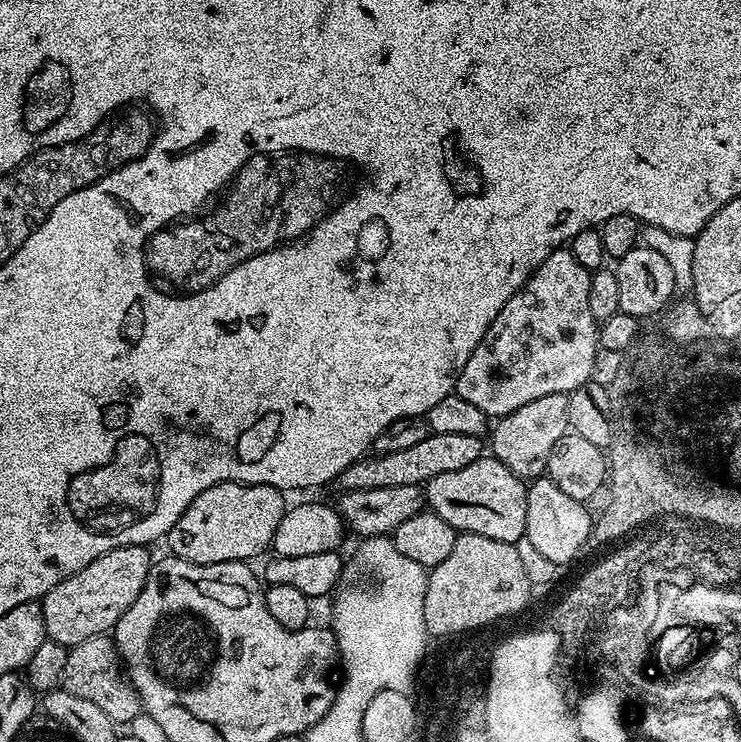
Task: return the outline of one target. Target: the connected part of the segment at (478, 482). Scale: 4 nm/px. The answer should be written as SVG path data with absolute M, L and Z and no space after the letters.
M491 454L480 456L470 466L462 466L462 470L450 470L450 474L438 474L438 478L430 478L426 485L426 504L431 511L438 514L445 522L450 522L457 533L469 532L482 534L486 538L494 538L498 542L516 544L525 537L526 530L526 498L528 484L515 476L502 462Z

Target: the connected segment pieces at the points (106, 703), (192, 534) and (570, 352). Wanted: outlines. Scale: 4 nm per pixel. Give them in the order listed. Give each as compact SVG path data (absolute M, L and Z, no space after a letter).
M111 635L86 638L86 642L78 642L68 649L66 670L62 670L60 682L70 694L78 694L78 698L94 702L94 706L99 706L117 725L127 726L132 719L141 715L140 695L128 681L120 656L116 653L116 641Z
M231 480L210 486L210 490L202 490L202 494L186 506L182 518L168 531L167 551L195 564L251 561L251 556L271 549L274 530L278 530L278 522L282 522L286 511L284 496L281 489L269 484L235 484Z
M567 247L555 248L510 302L502 306L498 318L494 318L457 378L455 395L478 406L489 418L499 418L518 410L518 406L526 406L526 402L534 402L534 398L546 398L546 394L559 392L567 394L589 383L598 349L598 321L590 314L591 277L592 272L582 266Z

